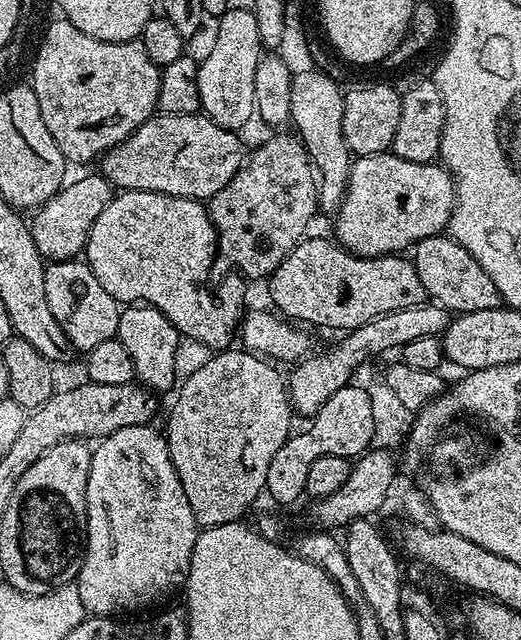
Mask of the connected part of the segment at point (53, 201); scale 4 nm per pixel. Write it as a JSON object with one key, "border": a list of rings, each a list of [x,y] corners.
{"border":[[[100,173],[94,175],[86,175],[83,179],[78,179],[75,183],[67,182],[60,190],[58,190],[47,203],[43,203],[41,207],[33,212],[34,219],[29,220],[30,232],[32,233],[32,241],[36,245],[36,249],[42,255],[43,260],[59,263],[65,259],[77,259],[85,252],[86,238],[92,229],[92,225],[96,221],[96,217],[100,217],[100,213],[114,198],[116,191],[111,187],[110,182]]]}

